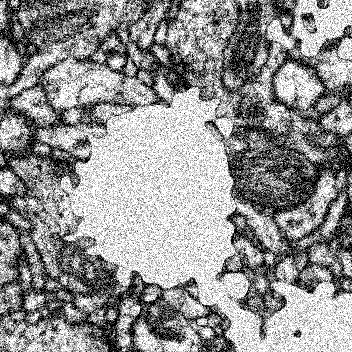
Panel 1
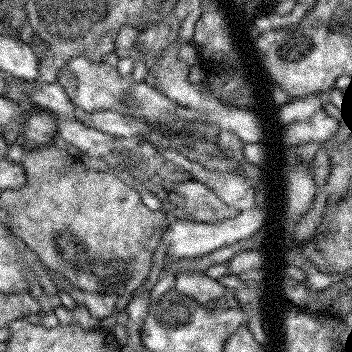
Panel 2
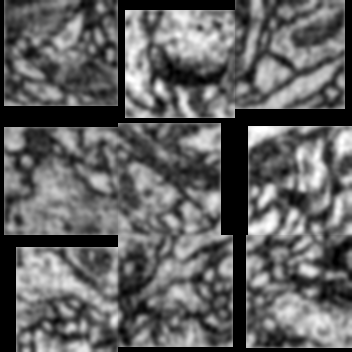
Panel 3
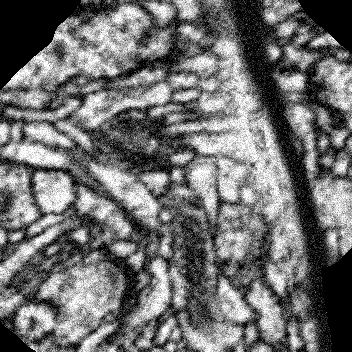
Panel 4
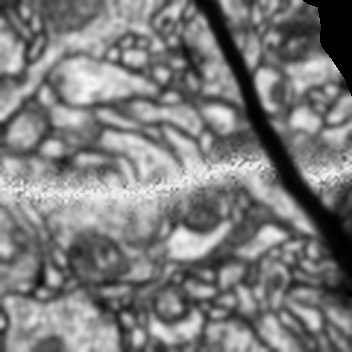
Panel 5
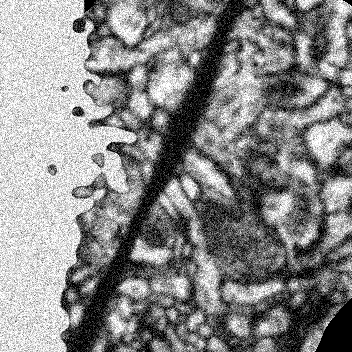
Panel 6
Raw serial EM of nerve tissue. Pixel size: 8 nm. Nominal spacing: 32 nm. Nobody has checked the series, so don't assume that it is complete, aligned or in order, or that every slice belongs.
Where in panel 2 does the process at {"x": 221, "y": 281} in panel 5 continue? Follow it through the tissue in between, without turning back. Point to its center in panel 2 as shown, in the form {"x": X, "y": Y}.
{"x": 248, "y": 260}

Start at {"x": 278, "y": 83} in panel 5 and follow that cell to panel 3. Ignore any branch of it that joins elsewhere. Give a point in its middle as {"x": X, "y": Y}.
{"x": 269, "y": 75}

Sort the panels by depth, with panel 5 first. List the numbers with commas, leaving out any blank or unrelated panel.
5, 6, 1, 2, 4, 3

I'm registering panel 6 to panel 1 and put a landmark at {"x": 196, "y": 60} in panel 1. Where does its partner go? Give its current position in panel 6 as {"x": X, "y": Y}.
{"x": 220, "y": 93}

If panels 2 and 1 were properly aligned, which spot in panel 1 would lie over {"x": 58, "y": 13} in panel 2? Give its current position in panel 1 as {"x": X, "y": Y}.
{"x": 48, "y": 16}

